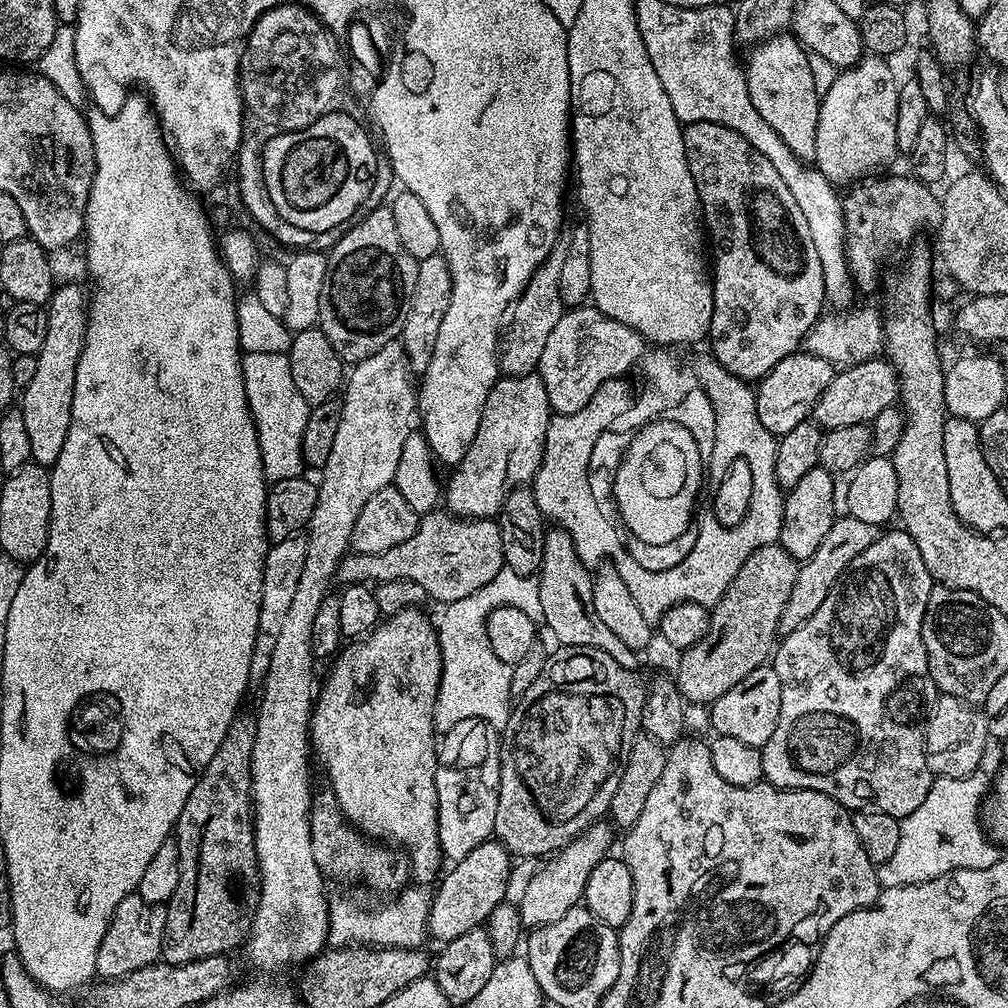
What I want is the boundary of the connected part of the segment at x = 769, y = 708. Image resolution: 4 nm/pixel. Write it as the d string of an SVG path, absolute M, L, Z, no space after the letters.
M765 662L761 668L750 670L738 686L730 686L722 698L711 704L711 731L717 736L738 738L738 742L746 742L746 746L763 749L764 744L770 742L770 734L774 734L774 726L778 726L781 710L782 682L778 682L778 674L771 663Z

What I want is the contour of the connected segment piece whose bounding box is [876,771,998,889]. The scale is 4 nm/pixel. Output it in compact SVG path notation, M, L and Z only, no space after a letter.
M975 771L962 778L937 776L933 779L930 794L926 794L922 806L900 820L898 846L890 862L877 867L881 889L921 884L959 868L982 870L996 864L997 845L988 839L982 823L982 805L990 791L990 780L980 775Z

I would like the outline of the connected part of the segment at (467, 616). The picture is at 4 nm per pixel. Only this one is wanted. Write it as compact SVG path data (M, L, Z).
M504 567L494 574L491 582L486 582L482 590L474 590L466 598L458 598L458 602L447 605L443 609L440 620L438 619L438 635L440 638L440 653L442 654L442 674L440 675L440 689L436 695L434 706L434 726L437 733L449 732L458 722L467 720L484 720L491 728L503 730L508 721L508 716L514 707L514 697L510 690L512 670L509 665L494 654L488 637L488 616L495 608L514 606L522 608L529 614L539 613L540 610L540 582L536 576L519 576L514 570Z

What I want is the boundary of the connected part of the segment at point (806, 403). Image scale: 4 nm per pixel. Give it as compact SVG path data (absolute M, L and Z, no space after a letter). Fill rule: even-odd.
M804 350L791 352L770 374L763 376L755 385L756 409L762 426L777 438L790 434L798 422L809 419L812 407L822 398L822 390L830 386L836 377L837 369L828 360L820 360Z

